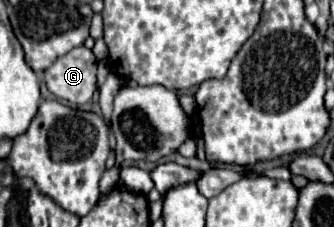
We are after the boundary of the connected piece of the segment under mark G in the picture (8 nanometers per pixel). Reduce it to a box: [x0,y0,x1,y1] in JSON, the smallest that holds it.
[44,46,96,104]

